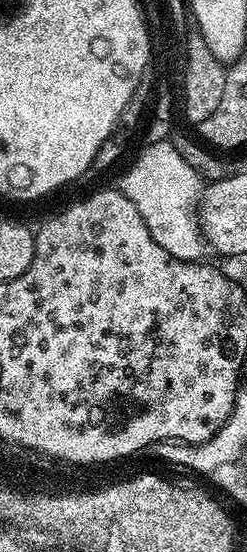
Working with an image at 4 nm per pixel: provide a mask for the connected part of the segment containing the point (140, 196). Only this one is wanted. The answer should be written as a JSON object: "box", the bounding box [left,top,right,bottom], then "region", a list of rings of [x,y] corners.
{"box":[118,140,202,261],"region":[[[163,140],[143,149],[127,165],[125,172],[128,173],[118,183],[119,191],[130,198],[130,202],[134,202],[134,210],[142,214],[142,222],[146,222],[146,230],[150,230],[150,238],[154,238],[154,242],[174,258],[199,261],[202,233],[198,209],[202,199],[202,181],[194,166],[189,166],[182,154],[178,154],[175,143]]]}

